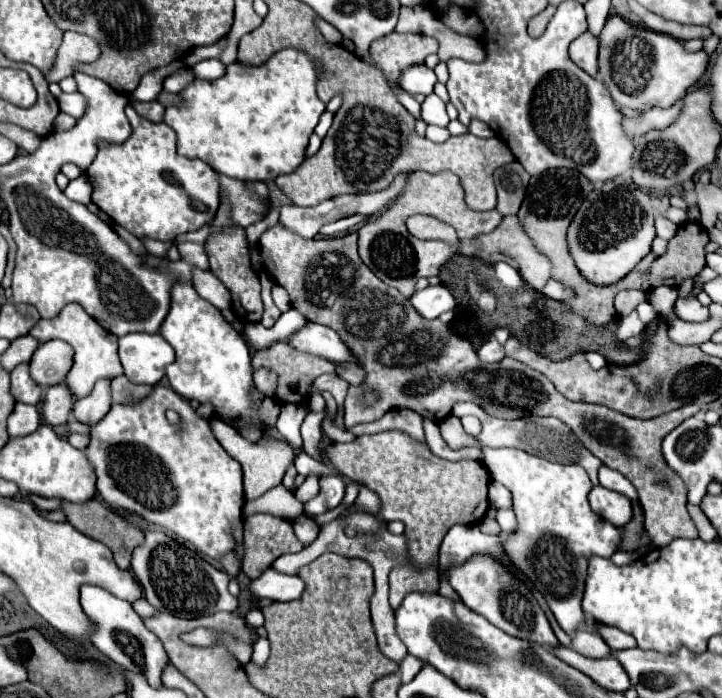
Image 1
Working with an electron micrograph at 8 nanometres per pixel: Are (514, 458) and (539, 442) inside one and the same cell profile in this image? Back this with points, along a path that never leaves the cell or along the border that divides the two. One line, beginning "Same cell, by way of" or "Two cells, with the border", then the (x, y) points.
Two cells, with the border (480, 448), (522, 449), (531, 455), (536, 455), (555, 463), (580, 465), (587, 472), (592, 486)

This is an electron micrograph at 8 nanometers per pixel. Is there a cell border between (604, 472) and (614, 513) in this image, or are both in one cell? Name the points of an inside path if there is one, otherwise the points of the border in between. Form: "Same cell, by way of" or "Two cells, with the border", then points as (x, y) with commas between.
Two cells, with the border (600, 484), (603, 487), (610, 489), (611, 491), (617, 491), (617, 493), (622, 493), (623, 495), (626, 495), (632, 502)

